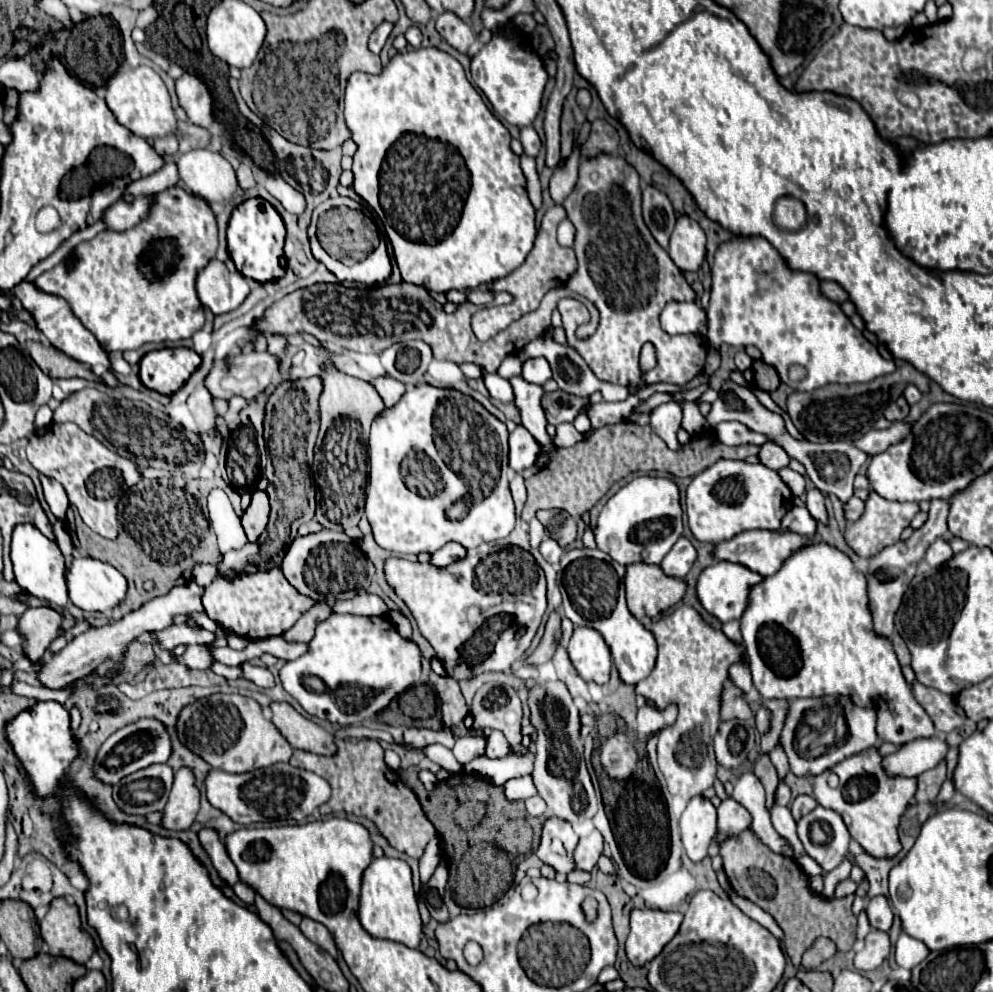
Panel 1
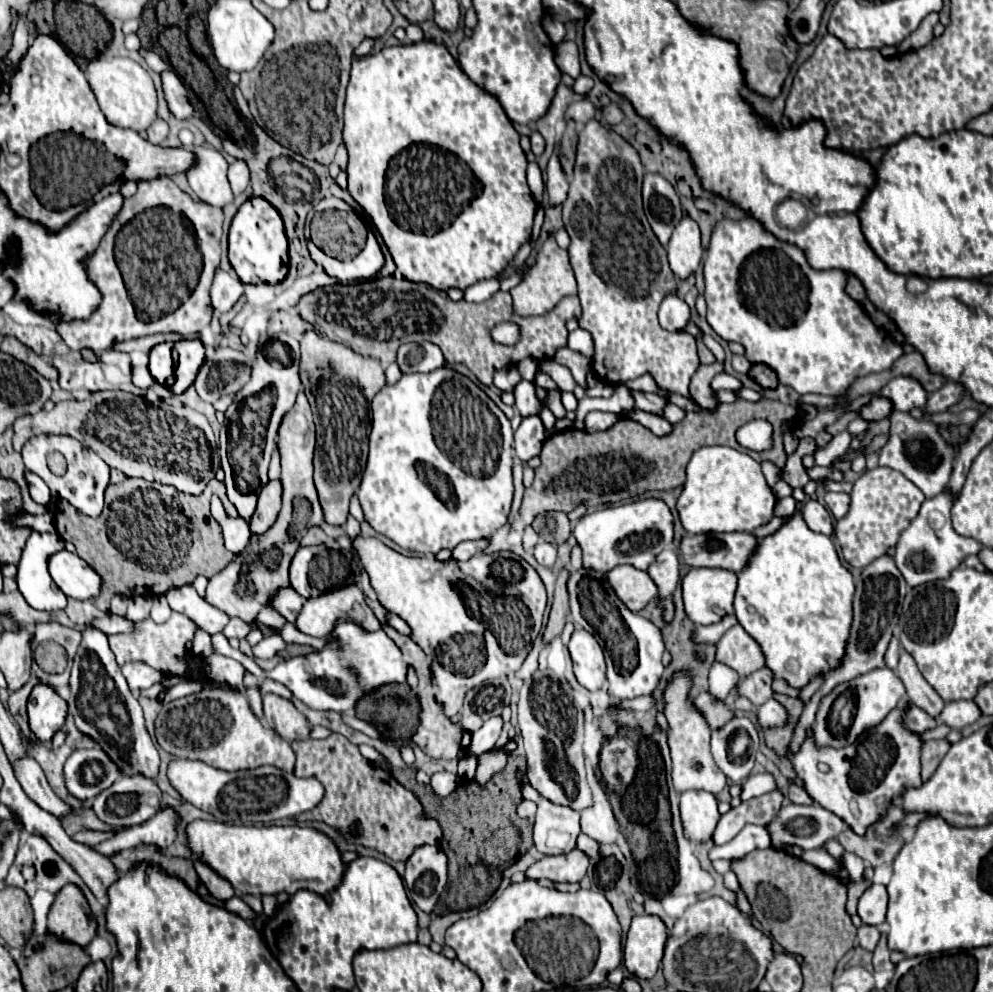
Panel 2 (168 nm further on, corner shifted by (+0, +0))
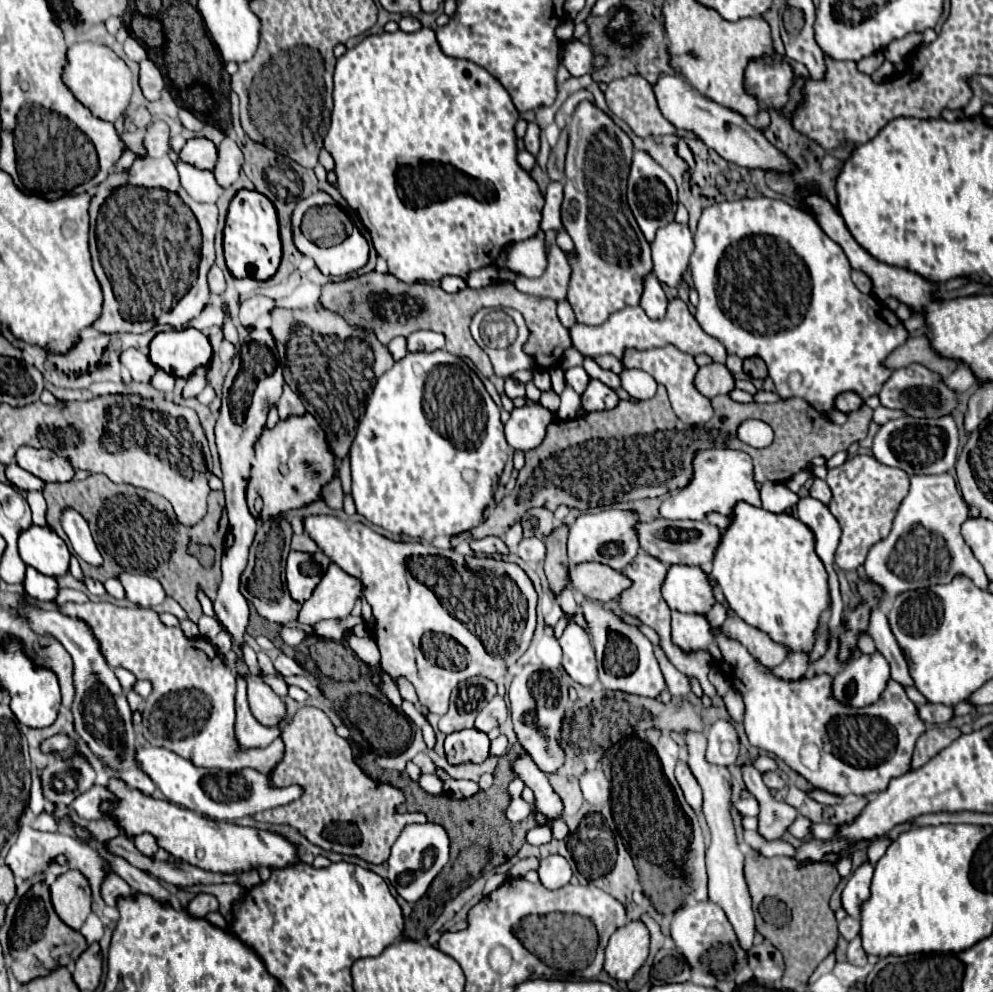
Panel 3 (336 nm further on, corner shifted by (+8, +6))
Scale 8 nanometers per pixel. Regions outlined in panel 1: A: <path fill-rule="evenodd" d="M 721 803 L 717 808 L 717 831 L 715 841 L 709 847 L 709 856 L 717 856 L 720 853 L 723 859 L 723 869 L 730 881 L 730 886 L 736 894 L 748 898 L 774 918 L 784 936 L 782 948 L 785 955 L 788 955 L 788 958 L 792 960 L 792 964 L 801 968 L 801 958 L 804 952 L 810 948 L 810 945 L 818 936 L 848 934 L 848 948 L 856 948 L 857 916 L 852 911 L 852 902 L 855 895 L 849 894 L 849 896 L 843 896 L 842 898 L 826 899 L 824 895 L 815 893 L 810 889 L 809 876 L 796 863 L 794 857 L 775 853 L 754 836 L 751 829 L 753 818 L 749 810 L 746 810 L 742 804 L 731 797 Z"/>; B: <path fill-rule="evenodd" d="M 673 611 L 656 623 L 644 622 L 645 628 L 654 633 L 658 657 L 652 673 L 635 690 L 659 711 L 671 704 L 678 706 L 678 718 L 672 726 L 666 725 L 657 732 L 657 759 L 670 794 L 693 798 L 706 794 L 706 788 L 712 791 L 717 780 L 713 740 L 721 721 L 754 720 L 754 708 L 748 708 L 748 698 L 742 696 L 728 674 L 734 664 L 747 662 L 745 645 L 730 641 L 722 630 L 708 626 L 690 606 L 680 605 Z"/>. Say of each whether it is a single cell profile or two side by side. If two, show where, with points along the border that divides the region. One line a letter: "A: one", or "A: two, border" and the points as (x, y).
A: two, border (750, 829), (747, 828), (739, 834), (729, 836), (718, 847), (719, 852)
B: two, border (729, 679), (724, 684), (720, 695), (719, 718), (721, 720)

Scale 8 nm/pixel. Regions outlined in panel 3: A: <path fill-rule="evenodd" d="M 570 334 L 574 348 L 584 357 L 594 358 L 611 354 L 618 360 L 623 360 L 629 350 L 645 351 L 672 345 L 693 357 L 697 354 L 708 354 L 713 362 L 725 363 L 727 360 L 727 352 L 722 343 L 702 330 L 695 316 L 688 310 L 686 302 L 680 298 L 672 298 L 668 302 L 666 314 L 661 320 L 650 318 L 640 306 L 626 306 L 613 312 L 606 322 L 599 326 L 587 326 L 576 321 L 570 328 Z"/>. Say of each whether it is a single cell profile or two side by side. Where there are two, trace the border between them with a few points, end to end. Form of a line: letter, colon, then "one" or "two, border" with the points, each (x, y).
A: one

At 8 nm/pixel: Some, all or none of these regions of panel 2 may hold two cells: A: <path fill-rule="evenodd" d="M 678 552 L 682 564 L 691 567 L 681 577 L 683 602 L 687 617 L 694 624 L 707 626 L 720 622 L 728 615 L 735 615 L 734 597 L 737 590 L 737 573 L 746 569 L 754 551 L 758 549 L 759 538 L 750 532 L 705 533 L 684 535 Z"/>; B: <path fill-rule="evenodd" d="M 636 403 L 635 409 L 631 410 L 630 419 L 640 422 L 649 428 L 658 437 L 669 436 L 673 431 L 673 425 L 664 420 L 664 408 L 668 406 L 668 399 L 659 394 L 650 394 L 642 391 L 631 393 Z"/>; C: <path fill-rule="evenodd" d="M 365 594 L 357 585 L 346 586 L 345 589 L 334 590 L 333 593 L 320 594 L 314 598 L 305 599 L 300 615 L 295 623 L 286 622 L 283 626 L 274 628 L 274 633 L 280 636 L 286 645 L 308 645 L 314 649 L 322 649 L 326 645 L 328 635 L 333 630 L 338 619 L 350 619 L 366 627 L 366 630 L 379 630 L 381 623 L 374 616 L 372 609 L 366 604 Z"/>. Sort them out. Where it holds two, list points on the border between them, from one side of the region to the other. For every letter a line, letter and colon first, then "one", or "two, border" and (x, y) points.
A: two, border (691, 568), (701, 566), (721, 567), (731, 569), (736, 573)
B: two, border (635, 409), (641, 409), (659, 415), (662, 418)
C: two, border (295, 623), (301, 631), (310, 636), (327, 637)

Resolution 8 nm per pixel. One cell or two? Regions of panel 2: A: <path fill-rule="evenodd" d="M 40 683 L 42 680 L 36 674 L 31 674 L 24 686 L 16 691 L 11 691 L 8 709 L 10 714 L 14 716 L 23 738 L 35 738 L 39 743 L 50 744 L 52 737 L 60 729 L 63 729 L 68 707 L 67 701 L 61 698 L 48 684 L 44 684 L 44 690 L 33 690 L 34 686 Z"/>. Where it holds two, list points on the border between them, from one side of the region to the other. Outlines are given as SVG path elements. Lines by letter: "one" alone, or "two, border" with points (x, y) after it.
A: two, border (32, 689), (26, 702), (28, 728), (32, 737)

